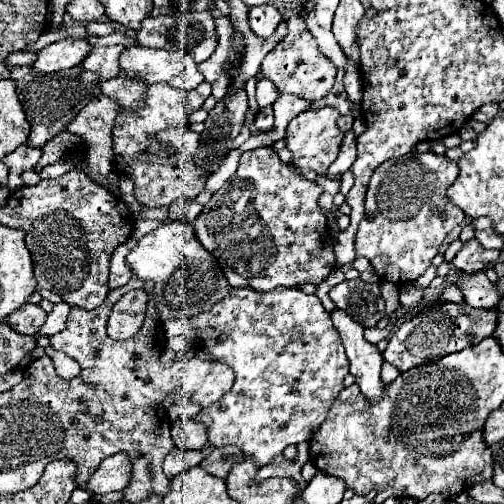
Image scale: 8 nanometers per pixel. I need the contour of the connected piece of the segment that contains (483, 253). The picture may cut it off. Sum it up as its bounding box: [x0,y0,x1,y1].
[452,238,500,272]

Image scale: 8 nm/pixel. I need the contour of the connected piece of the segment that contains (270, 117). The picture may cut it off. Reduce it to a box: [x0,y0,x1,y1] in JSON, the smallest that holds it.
[255,106,274,132]

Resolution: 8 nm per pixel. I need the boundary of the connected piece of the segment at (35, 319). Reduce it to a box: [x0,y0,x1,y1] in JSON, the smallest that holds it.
[6,304,46,336]

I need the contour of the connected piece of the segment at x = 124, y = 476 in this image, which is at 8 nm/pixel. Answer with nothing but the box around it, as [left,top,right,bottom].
[88,452,132,496]

